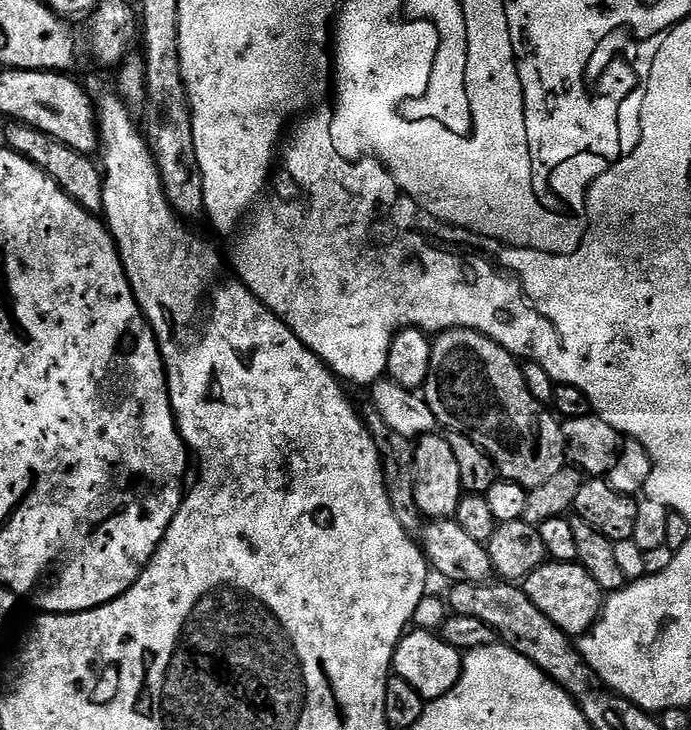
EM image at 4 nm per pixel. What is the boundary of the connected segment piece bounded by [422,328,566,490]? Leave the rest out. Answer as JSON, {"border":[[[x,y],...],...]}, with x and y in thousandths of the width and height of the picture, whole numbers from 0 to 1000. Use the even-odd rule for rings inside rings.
{"border":[[[653,449],[625,466],[622,512],[611,533],[614,548],[622,556],[632,582],[648,592],[677,597],[709,626],[719,648],[740,663],[773,670],[784,666],[808,644],[819,638],[819,610],[812,577],[789,555],[780,553],[761,534],[761,518],[754,495],[708,460],[679,449]]]}

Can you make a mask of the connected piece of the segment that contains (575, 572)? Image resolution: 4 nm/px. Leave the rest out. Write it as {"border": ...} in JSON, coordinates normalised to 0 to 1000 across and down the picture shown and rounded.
{"border":[[[790,770],[779,781],[764,788],[764,793],[755,800],[760,814],[808,858],[821,871],[838,874],[855,862],[857,856],[868,847],[868,836],[874,832],[876,812],[868,810],[865,797],[848,786],[848,781],[839,771],[806,773]]]}

